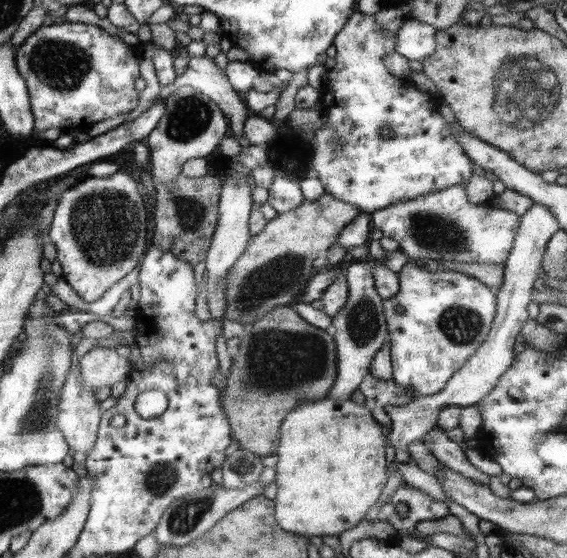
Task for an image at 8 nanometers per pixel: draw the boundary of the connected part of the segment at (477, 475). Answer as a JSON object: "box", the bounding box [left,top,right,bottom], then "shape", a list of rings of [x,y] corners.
{"box":[424,424,490,485],"shape":[[[437,424],[435,428],[431,428],[424,437],[429,434],[429,437],[433,438],[433,446],[429,451],[435,456],[435,459],[443,466],[447,466],[449,469],[464,475],[467,479],[474,481],[475,483],[480,483],[481,485],[488,485],[490,475],[483,473],[483,471],[478,470],[473,466],[467,456],[465,456],[465,451],[460,448],[460,445],[455,441],[452,441],[447,436],[447,431],[441,430],[437,432]]]}

